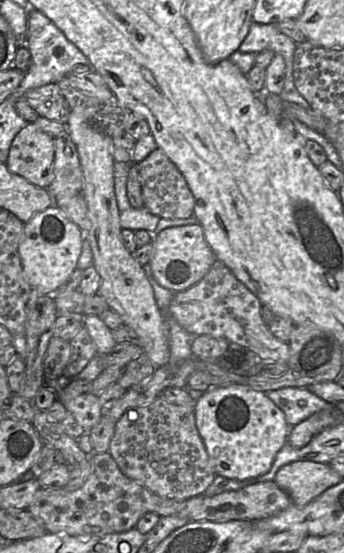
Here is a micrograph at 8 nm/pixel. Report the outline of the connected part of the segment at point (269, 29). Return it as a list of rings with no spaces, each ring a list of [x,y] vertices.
[[[252,22],[248,34],[240,44],[238,51],[257,54],[263,50],[273,51],[283,57],[285,62],[285,82],[282,92],[293,91],[295,89],[293,60],[296,43],[280,32],[276,24]]]

